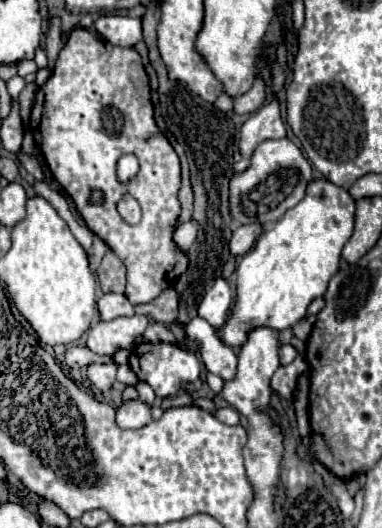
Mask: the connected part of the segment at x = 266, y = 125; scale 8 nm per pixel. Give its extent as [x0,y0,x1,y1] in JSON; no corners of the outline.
[234,102,286,172]

